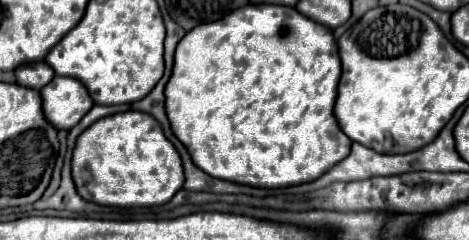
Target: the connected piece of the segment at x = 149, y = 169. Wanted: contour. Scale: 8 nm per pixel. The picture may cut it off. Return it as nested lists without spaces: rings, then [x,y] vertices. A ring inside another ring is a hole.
[[[126,111],[98,119],[76,141],[72,177],[78,193],[112,207],[154,207],[168,203],[184,185],[182,159],[166,139],[160,123],[142,111]]]

